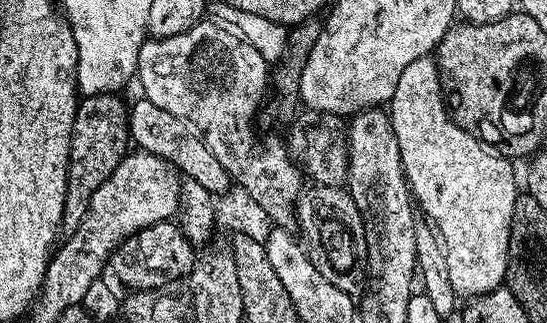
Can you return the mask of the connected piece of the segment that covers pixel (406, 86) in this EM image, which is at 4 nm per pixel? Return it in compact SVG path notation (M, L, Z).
M430 56L416 58L416 62L412 62L412 66L400 74L400 82L396 82L396 90L388 101L388 113L409 185L422 196L442 196L440 231L446 242L448 282L455 297L483 298L497 291L503 287L506 278L512 210L520 194L520 188L514 185L514 168L510 165L513 163L472 138L472 134L450 119L442 95L442 83L438 79L438 66Z

